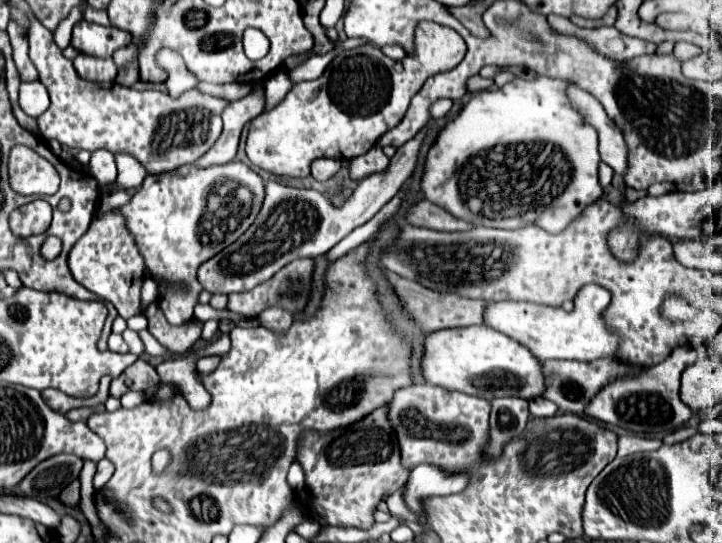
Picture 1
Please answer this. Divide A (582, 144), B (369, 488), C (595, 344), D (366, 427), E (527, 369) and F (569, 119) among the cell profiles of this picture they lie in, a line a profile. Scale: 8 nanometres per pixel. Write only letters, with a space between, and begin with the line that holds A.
A F
B D
C
E

